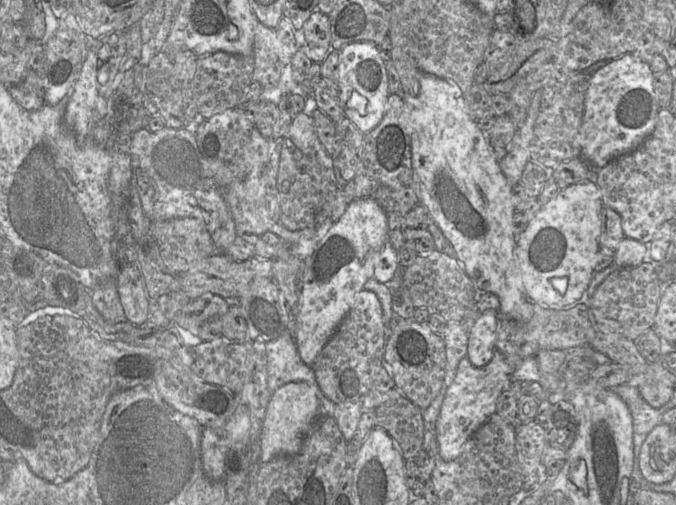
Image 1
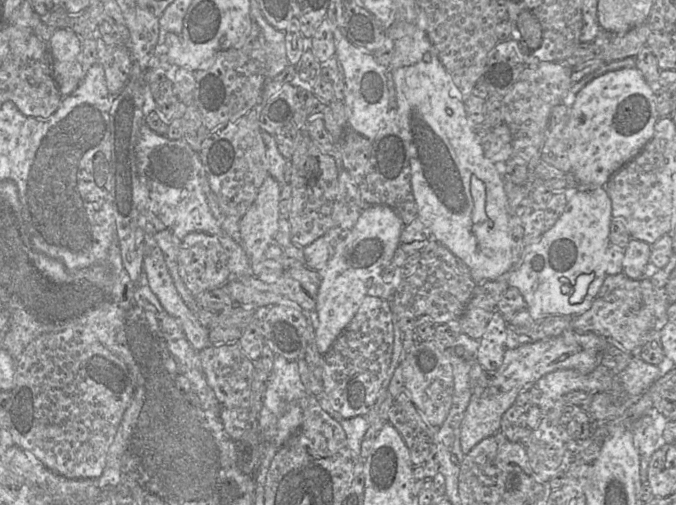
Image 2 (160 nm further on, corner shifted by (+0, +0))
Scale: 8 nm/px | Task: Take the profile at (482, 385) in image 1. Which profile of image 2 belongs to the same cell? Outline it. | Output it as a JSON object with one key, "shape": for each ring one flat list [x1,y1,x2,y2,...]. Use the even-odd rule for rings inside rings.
{"shape":[[567,330,557,337,506,349,499,369,489,376,485,388,473,393,467,406,460,432,463,454,468,454,480,441,499,432,501,417,515,404,518,394,533,387,544,375,560,369,590,373,600,364,600,335,594,332]]}

